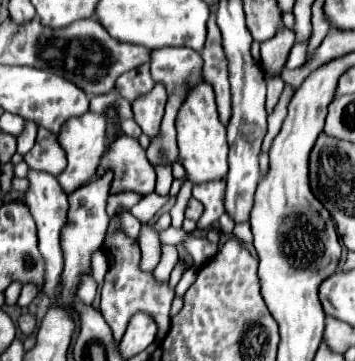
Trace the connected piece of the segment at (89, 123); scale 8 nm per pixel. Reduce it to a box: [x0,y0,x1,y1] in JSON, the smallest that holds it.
[57,112,107,194]

